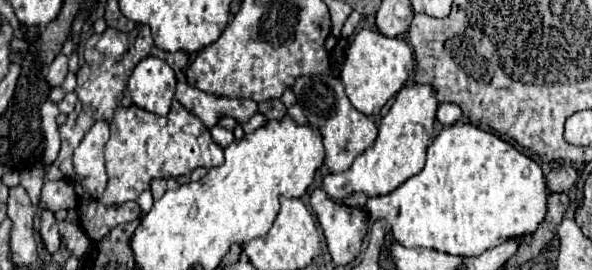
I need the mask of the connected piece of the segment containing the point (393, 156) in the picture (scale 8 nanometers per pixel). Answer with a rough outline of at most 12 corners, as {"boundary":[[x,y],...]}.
{"boundary":[[429,85],[397,93],[379,135],[325,175],[335,199],[389,195],[425,165],[437,101]]}

